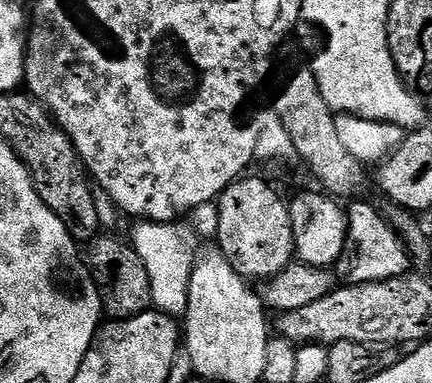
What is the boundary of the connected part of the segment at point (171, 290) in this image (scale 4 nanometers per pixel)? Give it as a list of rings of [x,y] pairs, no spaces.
[[[138,221],[134,226],[131,245],[149,272],[152,305],[169,316],[184,317],[188,310],[189,278],[197,259],[196,234],[174,223]]]

